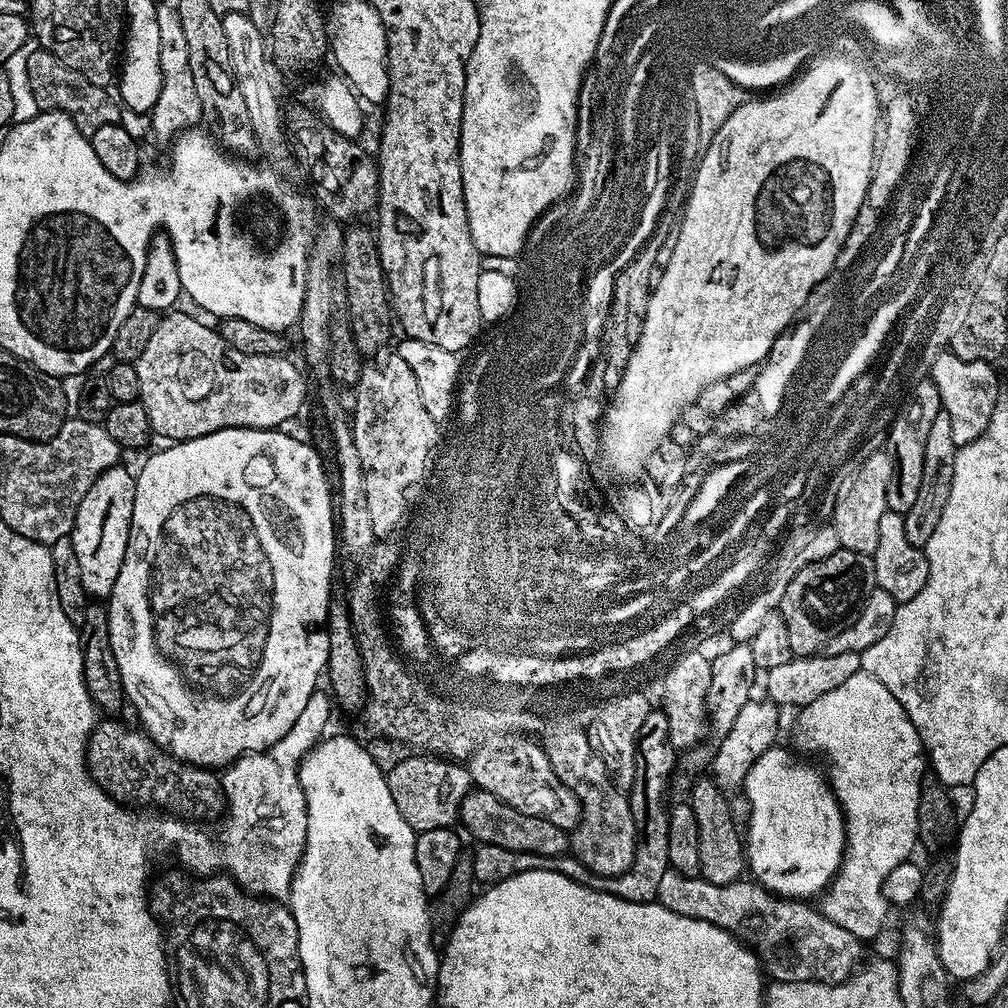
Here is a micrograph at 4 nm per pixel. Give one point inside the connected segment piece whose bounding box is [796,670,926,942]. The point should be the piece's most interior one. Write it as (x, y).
(876, 760)

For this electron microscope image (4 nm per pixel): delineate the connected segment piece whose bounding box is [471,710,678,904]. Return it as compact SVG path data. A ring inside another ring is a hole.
M650 710L646 714L646 722L642 722L640 741L636 743L636 773L634 774L634 782L630 789L634 826L636 827L636 853L634 854L634 862L621 876L597 876L589 872L586 865L571 854L563 856L539 856L538 854L530 854L529 852L511 852L502 846L494 846L493 844L480 844L477 847L477 852L473 851L471 853L473 877L477 881L481 880L481 885L491 886L519 872L529 872L532 868L534 870L551 870L579 884L587 884L589 888L598 890L599 892L614 894L626 902L638 902L639 904L653 903L658 894L658 885L662 882L662 874L670 871L668 866L668 855L670 854L668 808L666 807L666 803L664 804L664 795L668 792L668 784L670 788L670 785L673 783L677 763L678 749L670 742L670 730L666 726L666 714L662 710Z

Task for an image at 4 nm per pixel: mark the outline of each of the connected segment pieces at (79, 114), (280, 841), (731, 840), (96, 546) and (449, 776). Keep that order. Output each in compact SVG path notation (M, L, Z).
M39 47L36 53L30 54L27 77L30 78L30 87L40 109L66 113L83 136L91 138L98 126L121 123L121 105L113 97L113 101L108 97L108 88L99 88L80 72L70 70L70 66L58 62L58 58L54 58L54 54L50 54L45 48Z
M318 690L310 694L310 702L306 702L302 714L298 714L298 722L294 722L292 729L281 740L274 742L274 746L270 746L264 752L249 752L248 755L241 756L239 760L223 769L222 791L227 814L229 812L232 815L234 823L241 824L244 832L264 832L264 836L268 836L268 844L276 848L276 860L280 860L280 848L284 848L284 840L296 840L296 844L300 844L300 840L306 842L308 811L304 791L300 785L300 763L304 761L304 755L315 744L319 744L325 735L324 727L332 716L332 708L334 709L334 704L327 691Z
M711 778L697 779L690 789L690 795L694 818L698 822L698 855L702 862L700 876L706 882L714 882L714 886L732 884L745 875L746 844L741 829L740 832L736 829L736 820L728 805L729 797Z
M117 466L106 470L97 478L94 486L86 490L86 498L82 498L78 506L71 537L74 550L78 553L78 566L82 569L82 586L89 597L111 597L114 582L118 582L118 574L126 558L135 493L136 476L128 473L124 466Z
M412 756L386 772L390 794L398 805L398 814L418 832L452 828L457 823L460 807L474 785L463 763L435 756Z

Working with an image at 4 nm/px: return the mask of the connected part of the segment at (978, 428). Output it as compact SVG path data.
M950 350L933 362L930 378L938 386L941 409L950 414L950 427L958 446L974 442L990 426L990 414L994 414L994 406L1002 396L1000 380L992 368L995 367L989 361L966 362Z

